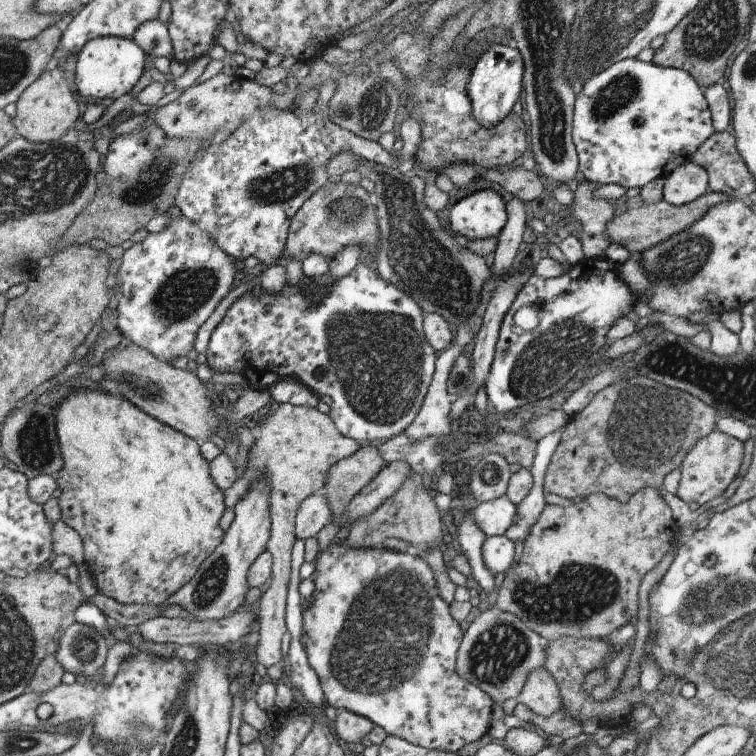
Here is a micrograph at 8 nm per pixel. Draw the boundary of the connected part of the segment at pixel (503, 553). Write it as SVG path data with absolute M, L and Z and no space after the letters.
M504 535L486 537L481 546L482 560L493 575L506 573L514 562L514 543Z

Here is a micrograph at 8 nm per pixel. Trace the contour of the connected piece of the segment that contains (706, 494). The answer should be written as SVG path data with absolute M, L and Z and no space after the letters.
M718 430L702 437L684 457L680 466L681 479L675 495L688 504L696 502L704 506L706 502L722 495L728 485L736 478L744 460L744 443L729 434Z

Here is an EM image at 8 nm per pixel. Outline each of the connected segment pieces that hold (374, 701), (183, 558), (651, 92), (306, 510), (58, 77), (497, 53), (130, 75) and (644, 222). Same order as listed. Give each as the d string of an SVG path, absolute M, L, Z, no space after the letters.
M330 543L325 550L315 556L315 571L311 575L311 580L314 582L314 590L306 598L310 605L301 608L304 630L302 643L308 664L319 678L325 704L366 717L375 725L382 726L388 735L403 738L412 744L435 751L458 753L462 746L480 740L487 734L491 725L494 701L478 685L464 680L462 674L456 670L456 657L463 635L462 628L459 622L452 618L449 604L440 597L434 572L425 557L413 555L410 551L397 552L384 547L354 548L342 543Z
M104 384L104 388L106 388L106 392L102 392L100 388L98 390L88 390L88 388L82 390L82 387L72 389L66 398L56 404L55 428L63 465L54 474L54 478L61 492L58 497L61 519L66 526L76 530L82 538L84 562L90 569L94 586L100 594L114 598L120 604L150 602L162 604L196 574L200 565L203 564L203 560L206 560L208 555L212 554L222 542L225 532L220 528L219 522L226 507L223 501L223 492L212 482L209 462L201 455L199 442L182 434L169 424L162 423L151 414L140 410L124 396L112 395L108 385Z
M622 59L615 62L614 65L601 70L592 78L588 78L580 89L580 92L575 97L575 105L573 106L573 121L572 121L572 136L574 144L576 145L578 160L579 160L579 174L584 176L592 182L604 184L619 184L626 188L636 188L636 186L644 186L648 182L652 182L655 178L660 176L668 176L675 168L682 165L683 162L690 161L693 154L699 149L699 146L716 130L713 127L713 120L711 117L711 110L708 106L706 97L704 96L705 88L702 88L690 73L681 71L680 69L659 67L652 63L645 63L639 59Z
M318 491L300 505L295 516L295 536L298 540L305 541L317 533L331 520L329 498Z
M57 66L52 70L45 70L28 88L25 93L16 101L17 113L13 118L19 137L32 143L49 143L63 137L74 127L82 117L83 106L78 106L78 99L72 94L68 82L64 79L62 67Z
M514 43L491 44L476 62L472 70L471 79L467 84L473 115L483 127L489 127L503 121L503 118L512 111L512 107L519 99L522 92L522 72L525 64L522 64L522 55L519 47Z
M97 36L89 40L77 54L75 84L80 96L100 103L109 103L130 93L145 72L146 56L132 38Z
M708 190L701 197L682 206L674 206L662 199L657 203L643 205L629 211L622 209L608 223L607 235L610 237L611 242L626 245L630 253L645 251L668 240L671 236L690 228L693 223L698 222L698 219L705 215L712 207L730 200L734 200L734 198L731 198L726 193Z

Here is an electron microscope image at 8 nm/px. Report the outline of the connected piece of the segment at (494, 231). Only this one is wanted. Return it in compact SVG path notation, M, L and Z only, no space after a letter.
M492 188L480 189L458 200L448 210L451 228L466 239L496 239L507 223L507 208Z

